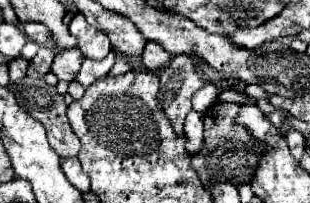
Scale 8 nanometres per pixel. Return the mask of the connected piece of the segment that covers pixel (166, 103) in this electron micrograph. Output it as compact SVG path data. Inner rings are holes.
M176 55L170 59L168 67L160 73L160 91L158 91L158 105L166 113L168 121L172 123L174 133L180 137L184 135L184 117L192 109L190 97L204 85L202 75L192 65L188 55Z

